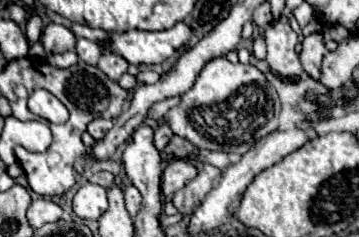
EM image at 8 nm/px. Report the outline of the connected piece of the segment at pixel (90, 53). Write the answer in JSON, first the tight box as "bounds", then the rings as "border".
{"bounds":[76,39,102,65],"border":[[[78,39],[76,53],[78,53],[78,59],[84,61],[86,65],[96,65],[98,57],[102,55],[102,53],[98,53],[98,43],[88,41],[88,39]]]}

